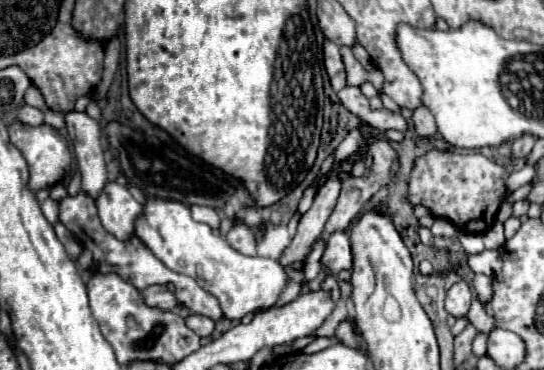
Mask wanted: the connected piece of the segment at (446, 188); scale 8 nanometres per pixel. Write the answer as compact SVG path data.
M429 151L415 161L409 179L409 201L429 207L437 217L449 219L469 233L485 233L493 225L499 205L507 195L507 173L481 153L459 155L451 151Z

